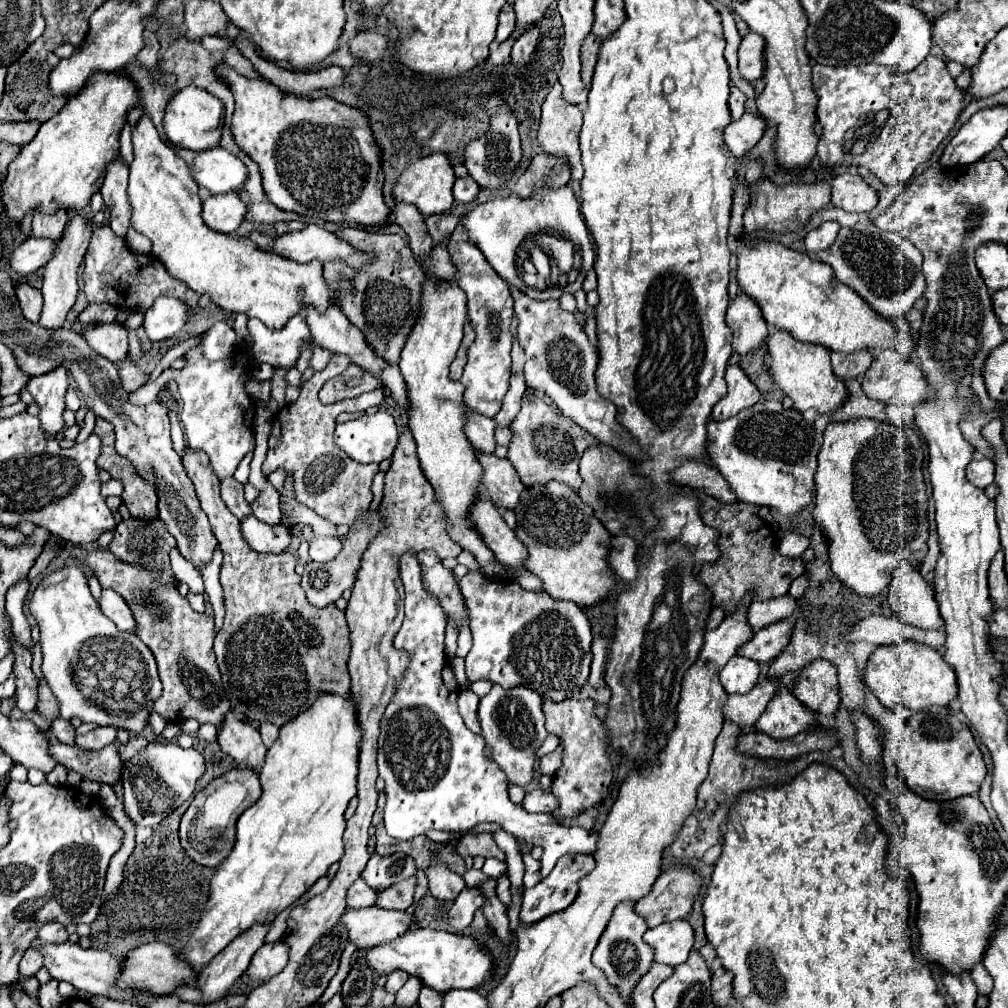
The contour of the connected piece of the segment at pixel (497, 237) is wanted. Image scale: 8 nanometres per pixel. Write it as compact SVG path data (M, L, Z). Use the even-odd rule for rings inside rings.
M540 186L536 190L536 194L528 200L522 200L518 196L506 196L506 198L494 198L490 202L478 204L476 208L472 208L468 214L464 214L458 224L464 228L464 232L468 234L470 242L476 244L480 248L480 252L484 254L486 262L510 284L514 284L516 288L520 288L526 296L536 298L536 300L552 300L552 298L560 298L564 292L576 292L582 286L582 280L586 276L586 272L592 268L594 264L594 242L592 236L580 216L580 208L578 202L574 198L574 192L570 190L570 186L562 186L558 190L550 190ZM542 232L554 232L562 238L572 240L580 250L582 250L582 268L580 274L576 278L576 282L568 284L566 288L548 288L548 290L536 290L526 286L524 282L520 282L520 274L516 272L516 248L520 248L524 244L524 240L528 240L530 236L538 236Z

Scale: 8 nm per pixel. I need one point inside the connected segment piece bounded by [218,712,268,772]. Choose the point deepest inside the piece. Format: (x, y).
(242, 742)

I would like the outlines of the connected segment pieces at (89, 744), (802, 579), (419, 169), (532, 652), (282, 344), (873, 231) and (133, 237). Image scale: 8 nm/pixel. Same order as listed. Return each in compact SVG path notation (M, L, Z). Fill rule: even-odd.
M104 726L104 728L94 728L92 732L84 734L84 736L76 736L76 744L80 748L86 748L86 750L98 750L98 748L104 748L108 744L112 744L116 740L116 728L112 726Z
M802 575L792 582L788 594L796 599L801 598L808 587L808 578L806 575Z
M430 154L424 156L420 160L416 160L414 164L410 164L398 178L398 182L392 188L392 196L396 200L414 204L422 216L430 216L430 214L444 214L446 210L452 208L454 204L454 196L452 196L452 186L454 186L454 170L452 164L448 160L446 154Z
M478 570L476 572L468 572L462 580L458 580L458 586L462 590L462 596L466 600L466 606L470 610L470 630L472 630L472 638L474 638L474 644L472 644L472 650L468 652L466 656L466 676L470 682L474 680L490 680L494 684L500 684L502 688L514 688L514 686L526 686L526 688L532 688L534 692L538 692L544 700L554 700L554 702L562 702L566 698L576 698L582 690L582 686L586 684L588 680L588 672L590 672L590 662L592 662L592 650L590 650L590 644L592 644L592 632L590 632L590 622L586 618L586 614L572 602L562 602L562 600L554 600L552 596L548 596L546 592L538 594L538 592L530 592L530 590L524 590L516 580L486 580Z
M300 314L292 316L280 330L272 330L260 320L250 320L248 330L254 338L254 358L258 362L268 362L270 366L294 366L300 356L302 340L312 342L310 330Z
M858 222L855 227L857 230L841 228L835 243L824 252L816 252L814 258L830 264L836 278L862 296L874 312L880 312L880 316L892 318L912 310L914 302L924 292L922 254L918 248L900 234L884 232L872 222Z
M134 228L128 230L128 234L126 234L126 242L128 242L128 246L130 246L134 252L138 252L138 254L150 254L150 248L152 248L150 240L148 240L144 234L136 232Z

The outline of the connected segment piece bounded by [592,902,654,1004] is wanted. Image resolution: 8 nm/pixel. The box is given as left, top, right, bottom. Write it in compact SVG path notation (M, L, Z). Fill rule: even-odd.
M622 902L610 922L608 928L604 930L600 944L596 946L596 952L592 956L592 962L604 972L606 980L614 986L620 988L620 996L624 996L624 1000L628 1000L628 1004L632 1004L632 988L636 988L640 976L644 976L644 972L648 972L648 968L654 964L654 952L652 948L642 940L644 932L646 932L646 924L644 920L634 912L634 904L632 902Z

